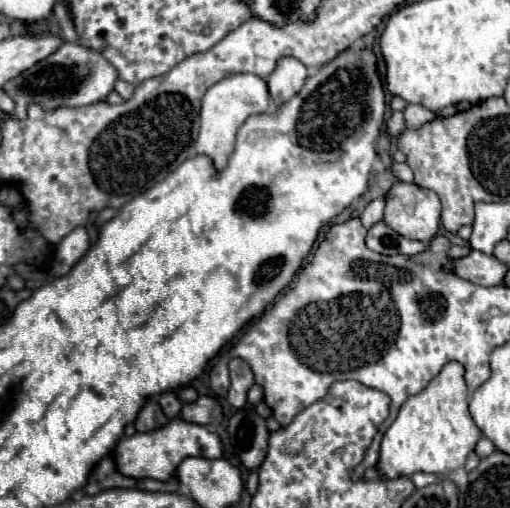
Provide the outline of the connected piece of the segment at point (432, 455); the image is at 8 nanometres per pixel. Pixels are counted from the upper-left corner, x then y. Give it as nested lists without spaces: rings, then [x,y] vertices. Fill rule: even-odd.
[[[450,361],[432,379],[432,383],[420,393],[408,399],[396,421],[390,425],[382,439],[380,449],[380,475],[396,479],[400,475],[412,475],[416,471],[446,475],[464,467],[466,457],[474,451],[482,431],[476,427],[468,413],[468,387],[464,381],[464,367],[458,361]]]

